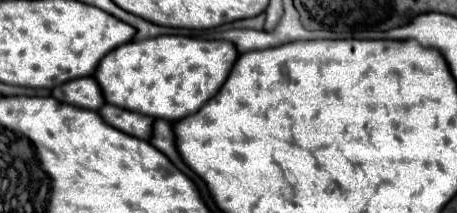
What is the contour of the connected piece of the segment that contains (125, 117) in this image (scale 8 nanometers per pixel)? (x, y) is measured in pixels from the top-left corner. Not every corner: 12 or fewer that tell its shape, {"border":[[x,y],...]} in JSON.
{"border":[[104,104],[98,114],[114,128],[148,140],[152,118]]}

